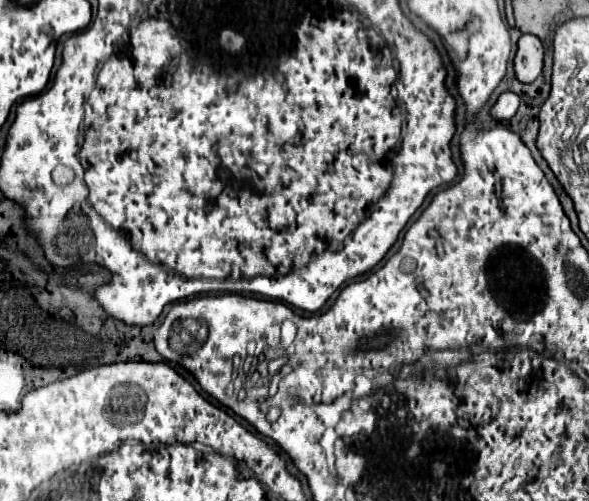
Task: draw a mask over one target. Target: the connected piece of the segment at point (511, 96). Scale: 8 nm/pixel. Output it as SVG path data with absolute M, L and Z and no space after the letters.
M511 91L499 95L499 99L495 101L495 105L491 107L491 117L495 119L511 119L519 109L519 97Z

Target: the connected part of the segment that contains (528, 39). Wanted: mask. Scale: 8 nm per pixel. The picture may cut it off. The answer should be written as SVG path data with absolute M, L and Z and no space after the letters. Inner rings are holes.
M521 35L513 57L513 69L521 83L533 83L543 69L543 45L535 35Z

